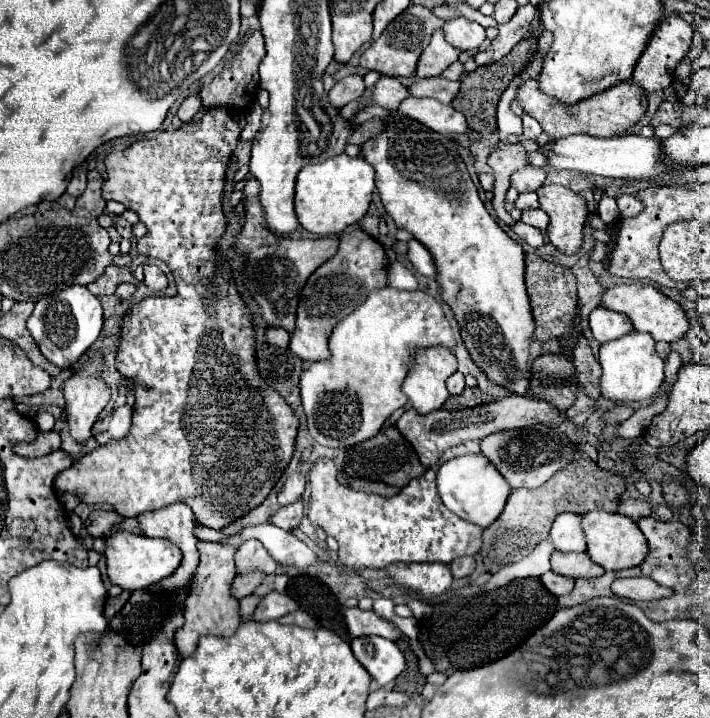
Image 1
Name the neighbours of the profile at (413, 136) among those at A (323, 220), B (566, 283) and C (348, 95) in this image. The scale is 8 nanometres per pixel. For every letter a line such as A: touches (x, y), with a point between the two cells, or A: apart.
A: touches (373, 169)
B: touches (529, 298)
C: apart

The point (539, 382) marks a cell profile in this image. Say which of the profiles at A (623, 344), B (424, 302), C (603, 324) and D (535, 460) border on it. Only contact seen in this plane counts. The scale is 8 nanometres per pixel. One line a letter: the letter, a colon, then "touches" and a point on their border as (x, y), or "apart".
A: apart
B: apart
C: apart
D: apart

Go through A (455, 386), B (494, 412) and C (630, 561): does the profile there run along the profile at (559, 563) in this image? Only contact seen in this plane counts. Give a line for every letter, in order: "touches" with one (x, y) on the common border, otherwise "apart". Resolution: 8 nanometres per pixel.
A: apart
B: apart
C: touches (595, 561)

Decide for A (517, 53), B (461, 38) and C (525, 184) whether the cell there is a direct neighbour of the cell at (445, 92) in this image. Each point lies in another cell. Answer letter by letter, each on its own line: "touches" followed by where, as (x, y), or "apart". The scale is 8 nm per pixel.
A: touches (456, 93)
B: apart
C: apart

